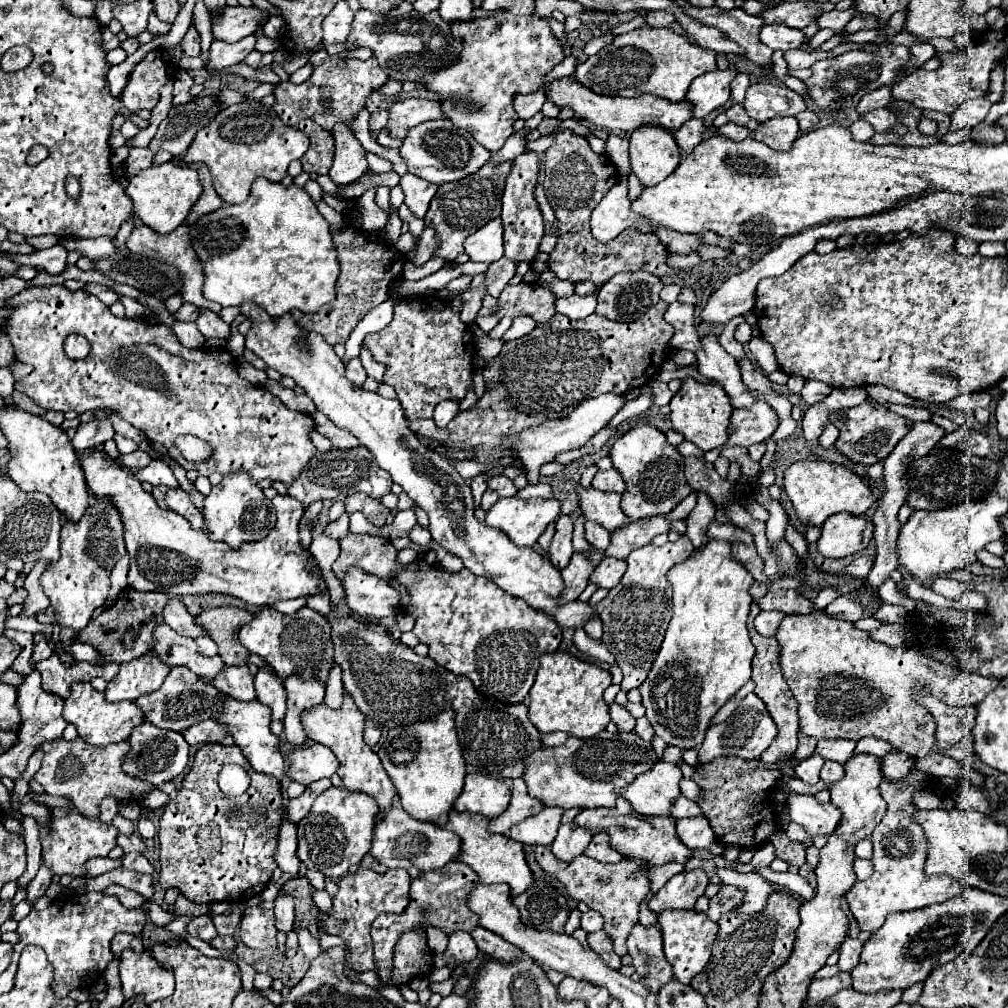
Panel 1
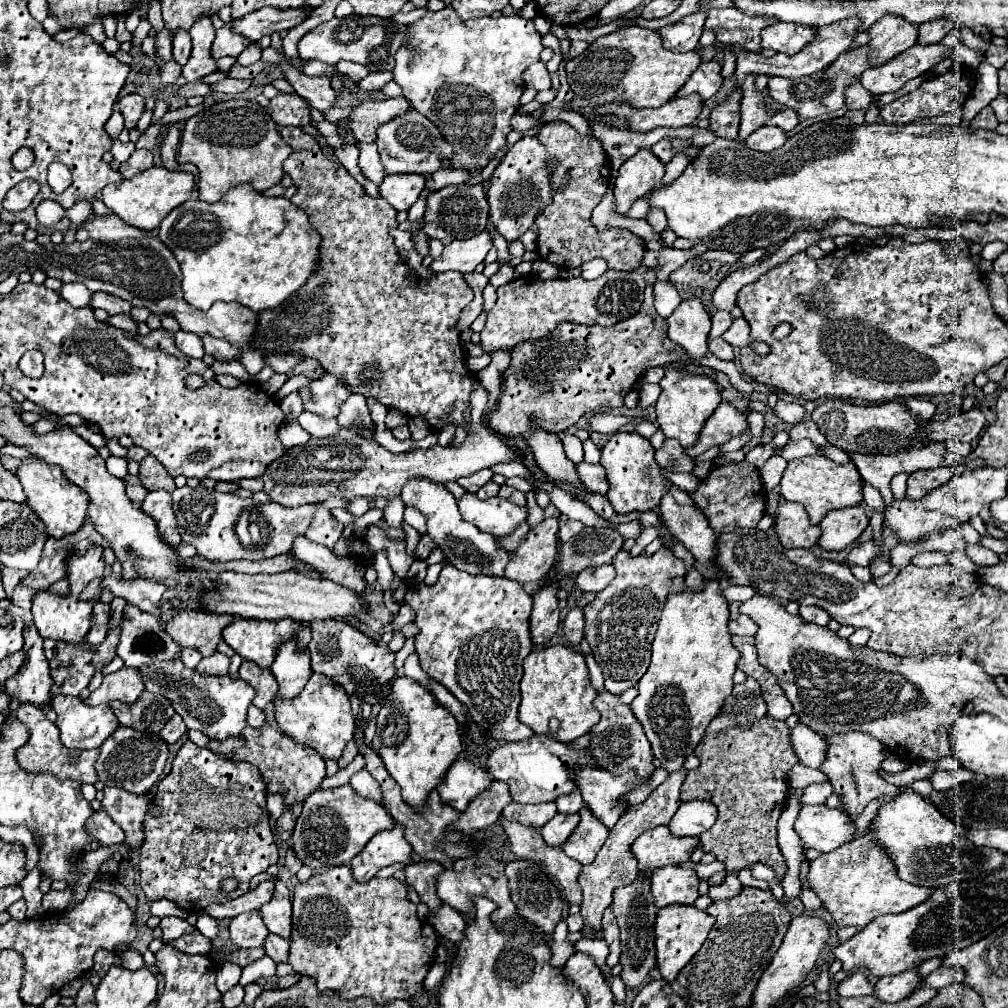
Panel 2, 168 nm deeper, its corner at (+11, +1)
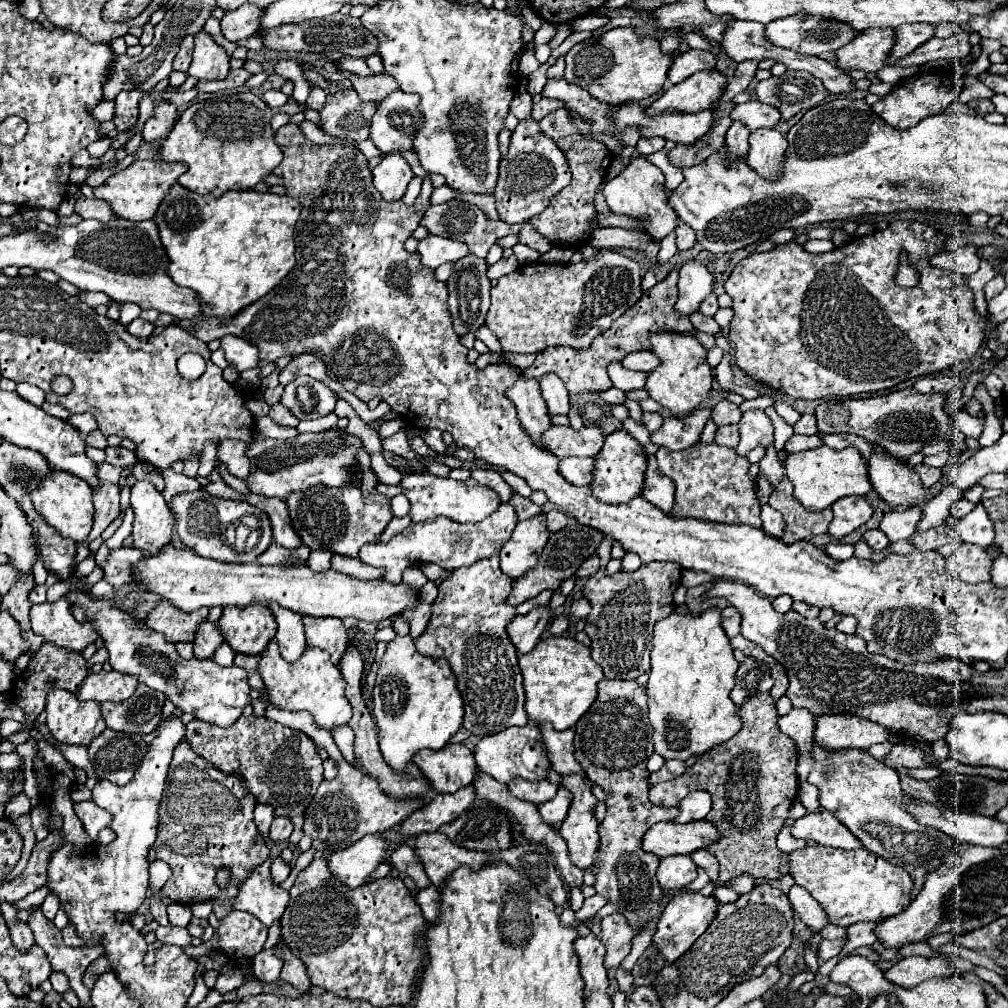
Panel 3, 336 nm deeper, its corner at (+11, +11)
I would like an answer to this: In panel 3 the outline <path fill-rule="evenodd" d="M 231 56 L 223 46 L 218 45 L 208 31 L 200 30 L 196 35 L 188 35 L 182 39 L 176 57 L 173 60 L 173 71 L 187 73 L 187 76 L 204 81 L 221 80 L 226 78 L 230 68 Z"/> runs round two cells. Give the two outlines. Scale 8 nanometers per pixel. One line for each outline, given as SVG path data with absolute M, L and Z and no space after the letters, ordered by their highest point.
M200 30L195 35L194 49L187 76L204 81L226 78L230 68L231 56L223 46L218 45L208 31Z
M188 35L182 39L176 57L173 60L173 71L187 73L192 60L195 35Z

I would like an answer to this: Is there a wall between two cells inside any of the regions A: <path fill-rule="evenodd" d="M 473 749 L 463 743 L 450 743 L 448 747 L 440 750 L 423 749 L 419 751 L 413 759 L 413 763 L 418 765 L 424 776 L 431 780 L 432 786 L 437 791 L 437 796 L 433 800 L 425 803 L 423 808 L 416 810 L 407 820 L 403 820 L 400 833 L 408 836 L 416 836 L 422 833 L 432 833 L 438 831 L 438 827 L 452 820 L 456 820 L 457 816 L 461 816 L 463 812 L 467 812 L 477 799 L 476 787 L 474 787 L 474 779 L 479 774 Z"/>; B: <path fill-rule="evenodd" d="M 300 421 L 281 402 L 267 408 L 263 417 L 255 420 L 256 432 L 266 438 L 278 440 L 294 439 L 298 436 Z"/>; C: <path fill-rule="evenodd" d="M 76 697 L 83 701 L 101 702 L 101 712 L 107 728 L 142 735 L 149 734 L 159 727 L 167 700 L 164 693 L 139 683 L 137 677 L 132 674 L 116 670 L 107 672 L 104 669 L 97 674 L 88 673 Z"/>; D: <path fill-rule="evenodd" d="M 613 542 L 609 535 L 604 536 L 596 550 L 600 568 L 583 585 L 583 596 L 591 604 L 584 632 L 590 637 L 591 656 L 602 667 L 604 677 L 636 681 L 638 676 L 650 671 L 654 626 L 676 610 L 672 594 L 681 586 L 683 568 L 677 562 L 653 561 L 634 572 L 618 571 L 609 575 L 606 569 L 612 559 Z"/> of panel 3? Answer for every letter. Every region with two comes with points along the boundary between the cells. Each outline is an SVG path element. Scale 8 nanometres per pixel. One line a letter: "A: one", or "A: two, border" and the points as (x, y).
A: two, border (473, 783), (464, 785), (452, 793), (437, 793)
B: two, border (265, 413), (277, 423), (296, 428)
C: two, border (138, 682), (133, 693), (126, 699), (121, 701), (107, 700), (101, 703)
D: one

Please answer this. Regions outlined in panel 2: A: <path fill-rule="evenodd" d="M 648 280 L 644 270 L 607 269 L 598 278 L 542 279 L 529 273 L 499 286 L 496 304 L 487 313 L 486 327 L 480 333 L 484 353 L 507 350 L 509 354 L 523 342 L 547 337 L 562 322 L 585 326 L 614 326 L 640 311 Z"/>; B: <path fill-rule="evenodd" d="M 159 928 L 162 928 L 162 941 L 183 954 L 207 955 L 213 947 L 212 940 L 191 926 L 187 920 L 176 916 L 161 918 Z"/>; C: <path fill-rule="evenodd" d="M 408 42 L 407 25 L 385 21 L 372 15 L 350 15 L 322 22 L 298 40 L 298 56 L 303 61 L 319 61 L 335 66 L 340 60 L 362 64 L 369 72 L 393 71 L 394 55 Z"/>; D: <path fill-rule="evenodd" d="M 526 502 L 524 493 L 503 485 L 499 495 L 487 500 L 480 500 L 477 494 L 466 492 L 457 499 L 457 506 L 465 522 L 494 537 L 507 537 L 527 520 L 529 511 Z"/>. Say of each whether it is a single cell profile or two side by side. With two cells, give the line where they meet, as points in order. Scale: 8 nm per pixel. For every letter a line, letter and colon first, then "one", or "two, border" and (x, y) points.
A: one
B: two, border (195, 929), (174, 940), (164, 941)
C: one
D: two, border (499, 496), (520, 506), (525, 505)

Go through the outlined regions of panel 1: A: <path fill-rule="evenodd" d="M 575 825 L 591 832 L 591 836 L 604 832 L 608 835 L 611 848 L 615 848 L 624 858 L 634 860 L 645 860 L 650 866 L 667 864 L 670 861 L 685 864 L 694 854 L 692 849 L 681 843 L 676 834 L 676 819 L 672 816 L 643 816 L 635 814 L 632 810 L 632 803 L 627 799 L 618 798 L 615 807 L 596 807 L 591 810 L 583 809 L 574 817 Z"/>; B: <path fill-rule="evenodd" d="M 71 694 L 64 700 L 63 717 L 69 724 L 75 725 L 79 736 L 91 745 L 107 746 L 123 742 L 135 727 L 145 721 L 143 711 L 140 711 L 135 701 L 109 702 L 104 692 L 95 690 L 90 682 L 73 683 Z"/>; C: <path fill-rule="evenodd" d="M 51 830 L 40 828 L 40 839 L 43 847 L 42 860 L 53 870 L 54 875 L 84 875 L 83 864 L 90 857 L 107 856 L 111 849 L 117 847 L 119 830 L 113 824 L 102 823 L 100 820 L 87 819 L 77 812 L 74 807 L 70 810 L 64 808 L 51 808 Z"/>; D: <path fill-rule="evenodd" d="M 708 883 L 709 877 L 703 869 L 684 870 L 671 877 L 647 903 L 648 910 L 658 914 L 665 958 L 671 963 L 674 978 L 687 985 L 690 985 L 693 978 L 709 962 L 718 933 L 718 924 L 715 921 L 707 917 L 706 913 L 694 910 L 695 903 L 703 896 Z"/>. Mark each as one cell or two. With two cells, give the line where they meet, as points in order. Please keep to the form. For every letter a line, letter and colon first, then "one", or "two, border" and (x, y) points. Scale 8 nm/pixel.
A: one
B: one
C: one
D: two, border (693, 909), (667, 908), (657, 913)

